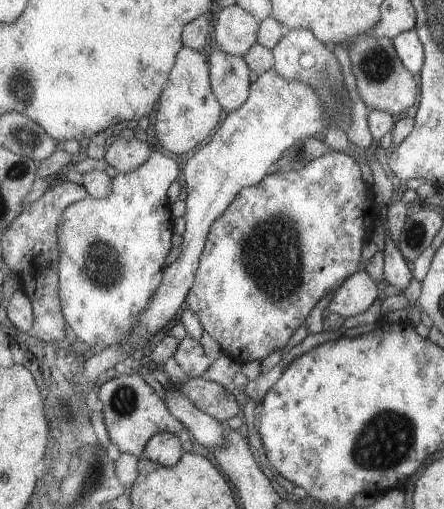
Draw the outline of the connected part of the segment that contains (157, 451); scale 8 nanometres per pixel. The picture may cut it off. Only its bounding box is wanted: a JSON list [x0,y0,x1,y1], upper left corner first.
[139,432,182,467]

